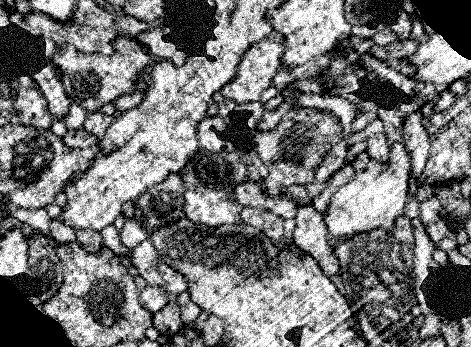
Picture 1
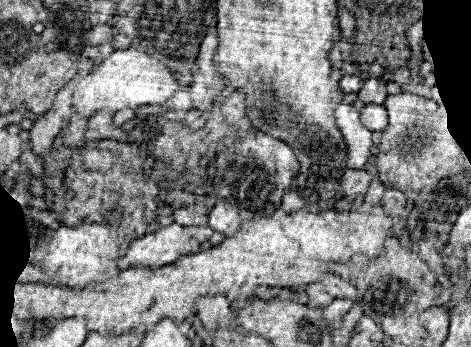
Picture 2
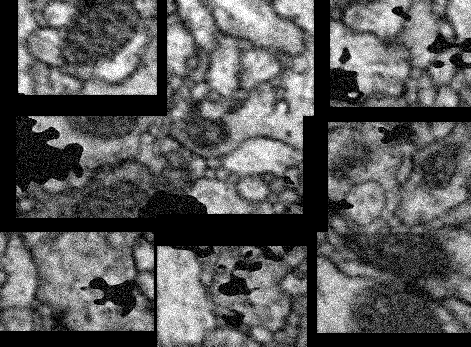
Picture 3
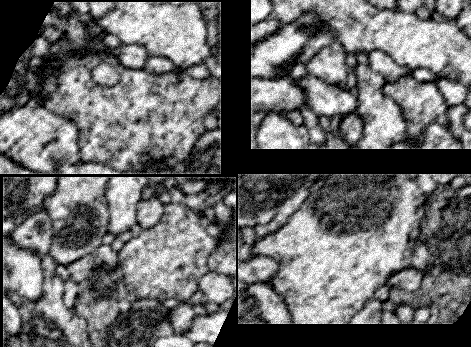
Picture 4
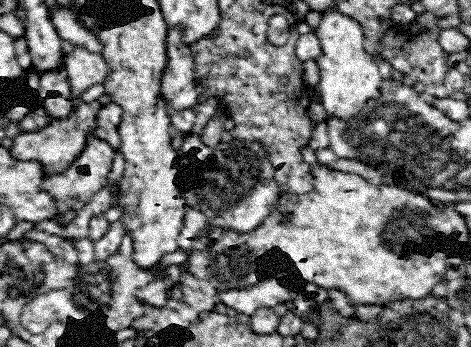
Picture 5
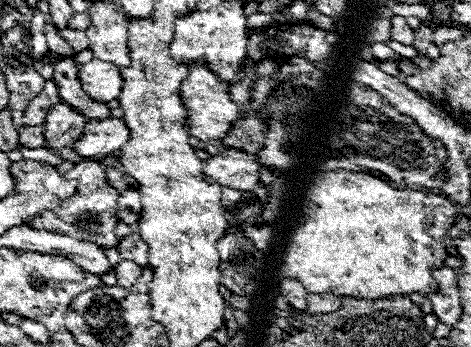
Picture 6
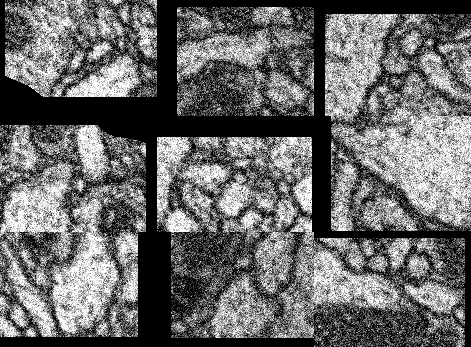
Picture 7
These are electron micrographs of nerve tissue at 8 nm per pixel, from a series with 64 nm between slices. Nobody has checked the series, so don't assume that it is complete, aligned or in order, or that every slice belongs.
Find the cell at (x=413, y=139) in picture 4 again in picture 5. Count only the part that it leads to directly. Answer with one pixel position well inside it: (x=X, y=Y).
(x=74, y=190)

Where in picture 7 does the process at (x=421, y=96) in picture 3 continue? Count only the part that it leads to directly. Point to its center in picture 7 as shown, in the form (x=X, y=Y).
(x=394, y=61)

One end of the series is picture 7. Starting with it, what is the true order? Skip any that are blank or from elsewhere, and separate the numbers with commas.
7, 6, 1, 2, 5, 4, 3

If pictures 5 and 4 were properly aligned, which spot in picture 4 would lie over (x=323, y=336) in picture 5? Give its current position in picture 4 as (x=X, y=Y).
(x=422, y=313)

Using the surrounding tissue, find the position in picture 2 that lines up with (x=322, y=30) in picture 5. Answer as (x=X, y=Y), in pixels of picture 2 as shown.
(x=78, y=117)

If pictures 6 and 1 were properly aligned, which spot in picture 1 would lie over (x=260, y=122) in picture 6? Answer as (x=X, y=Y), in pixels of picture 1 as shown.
(x=267, y=113)

